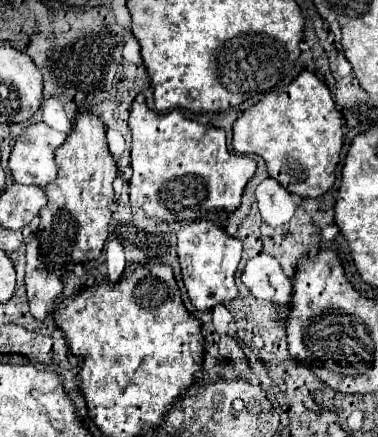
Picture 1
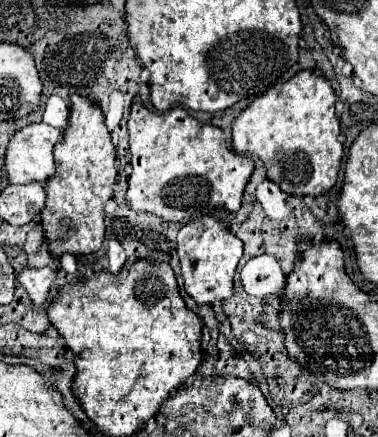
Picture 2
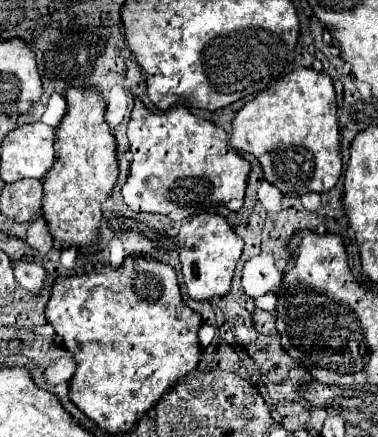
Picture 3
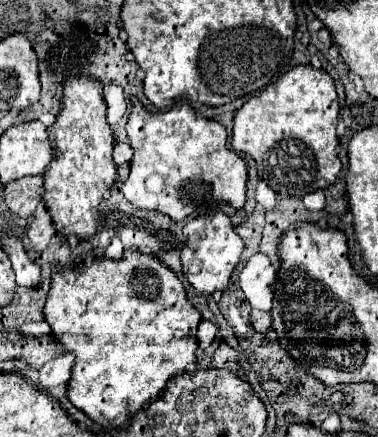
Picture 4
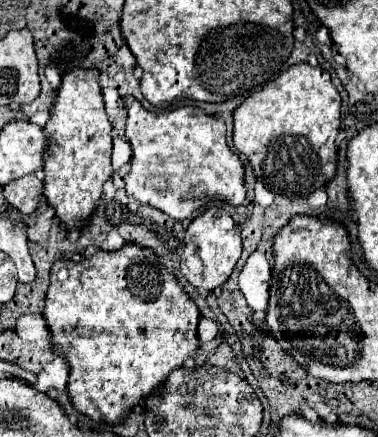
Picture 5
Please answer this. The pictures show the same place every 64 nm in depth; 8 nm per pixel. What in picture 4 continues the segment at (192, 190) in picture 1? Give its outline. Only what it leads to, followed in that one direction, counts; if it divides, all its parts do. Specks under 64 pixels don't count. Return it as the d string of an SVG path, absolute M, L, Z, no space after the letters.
M132 98L126 134L134 150L130 176L122 192L134 208L158 210L174 222L192 216L206 200L224 200L234 208L246 202L246 162L226 146L226 128L194 112L190 104L174 106L168 112L148 112L138 98Z

